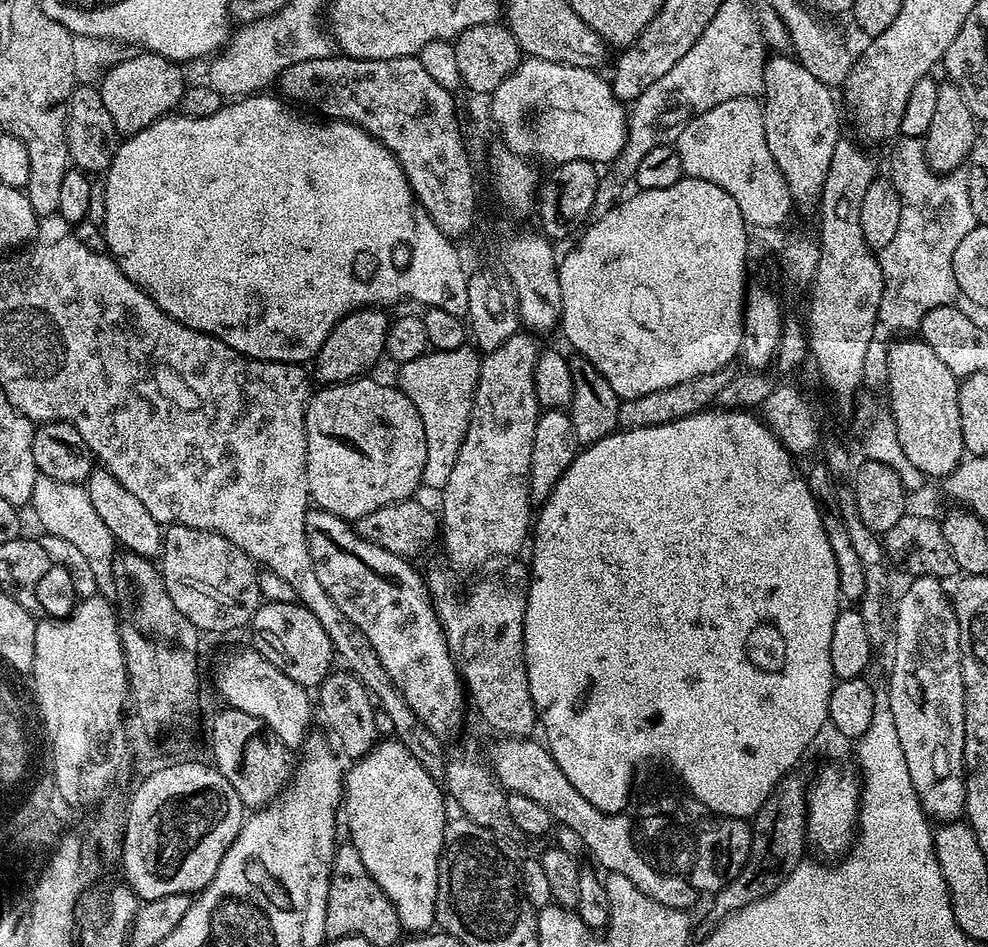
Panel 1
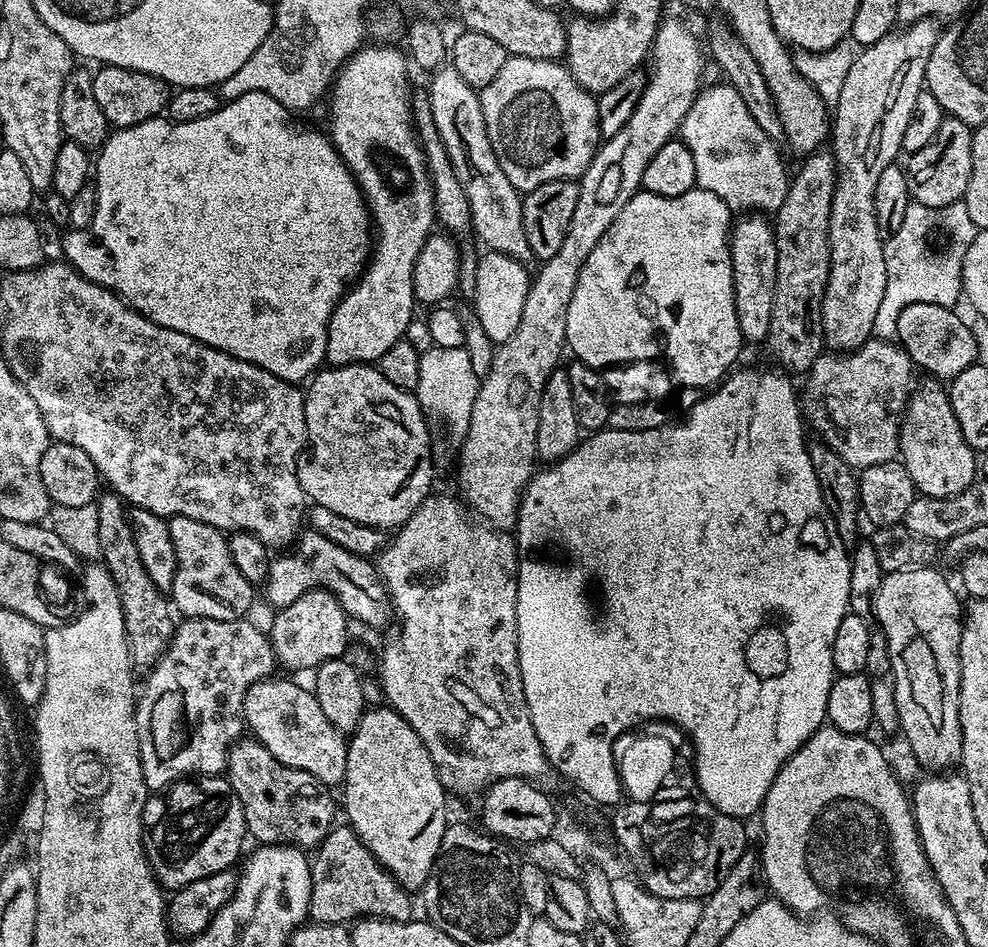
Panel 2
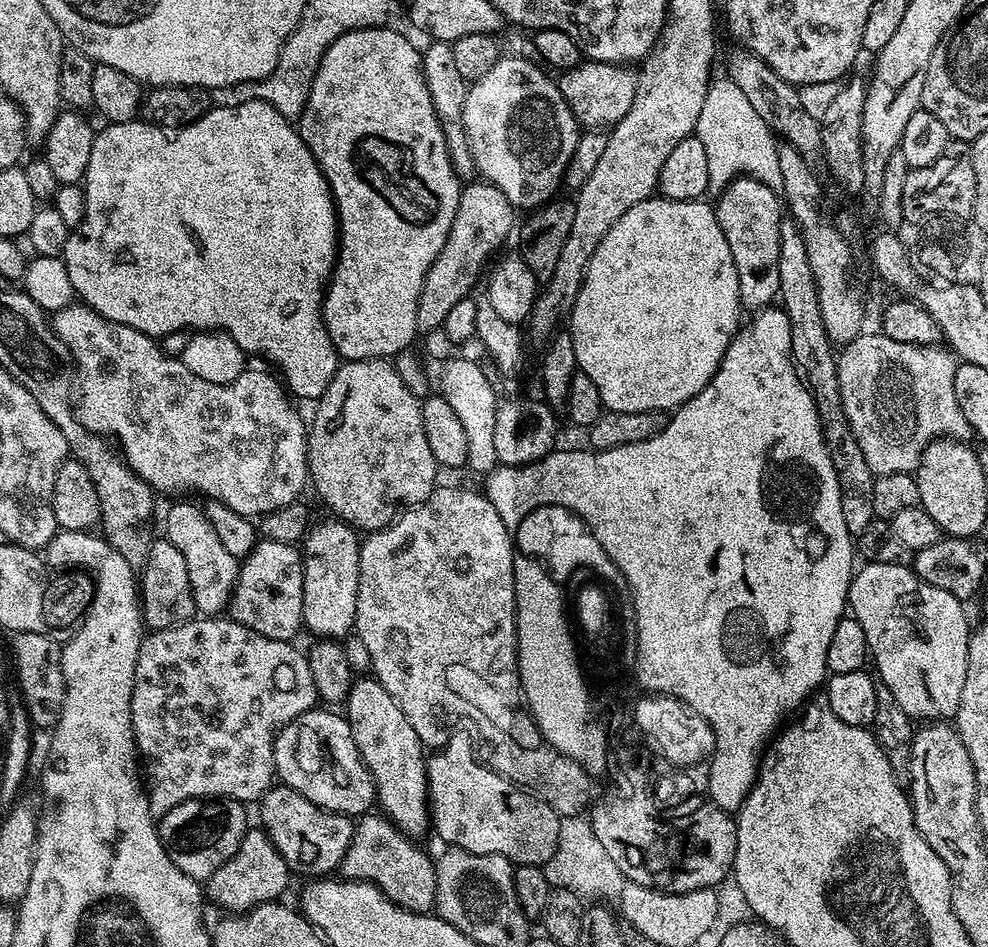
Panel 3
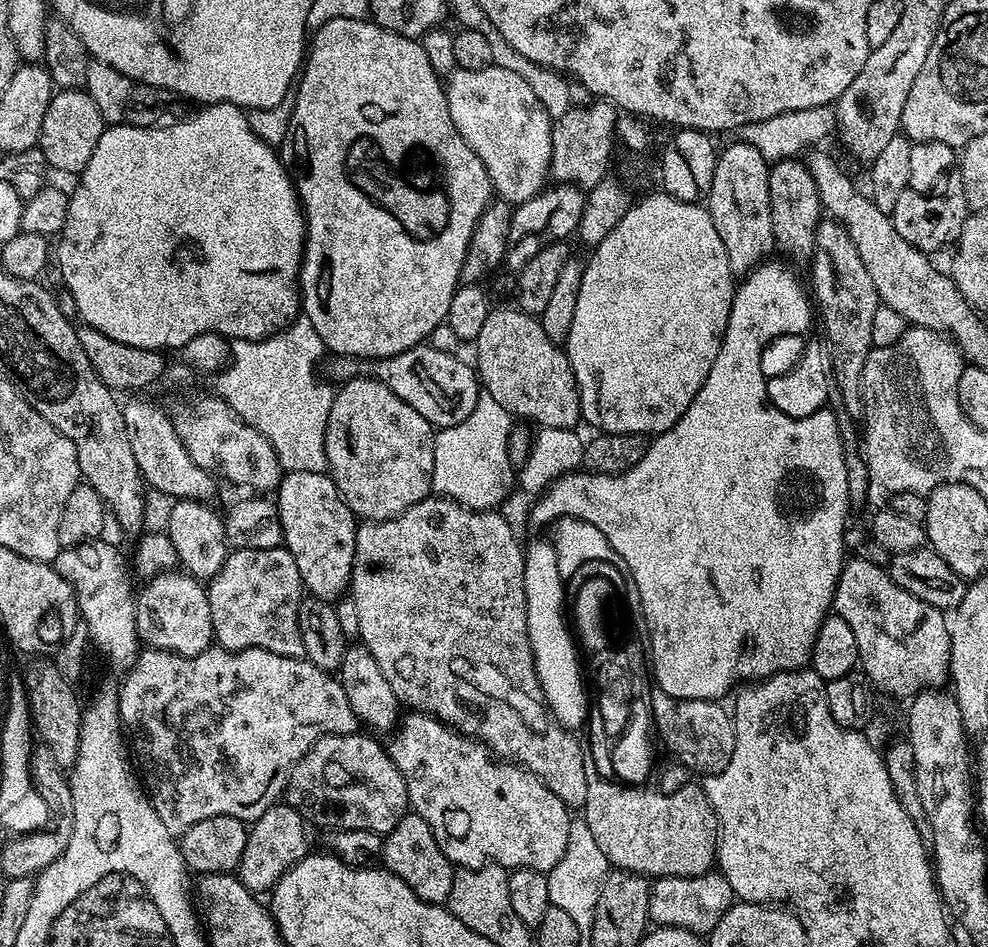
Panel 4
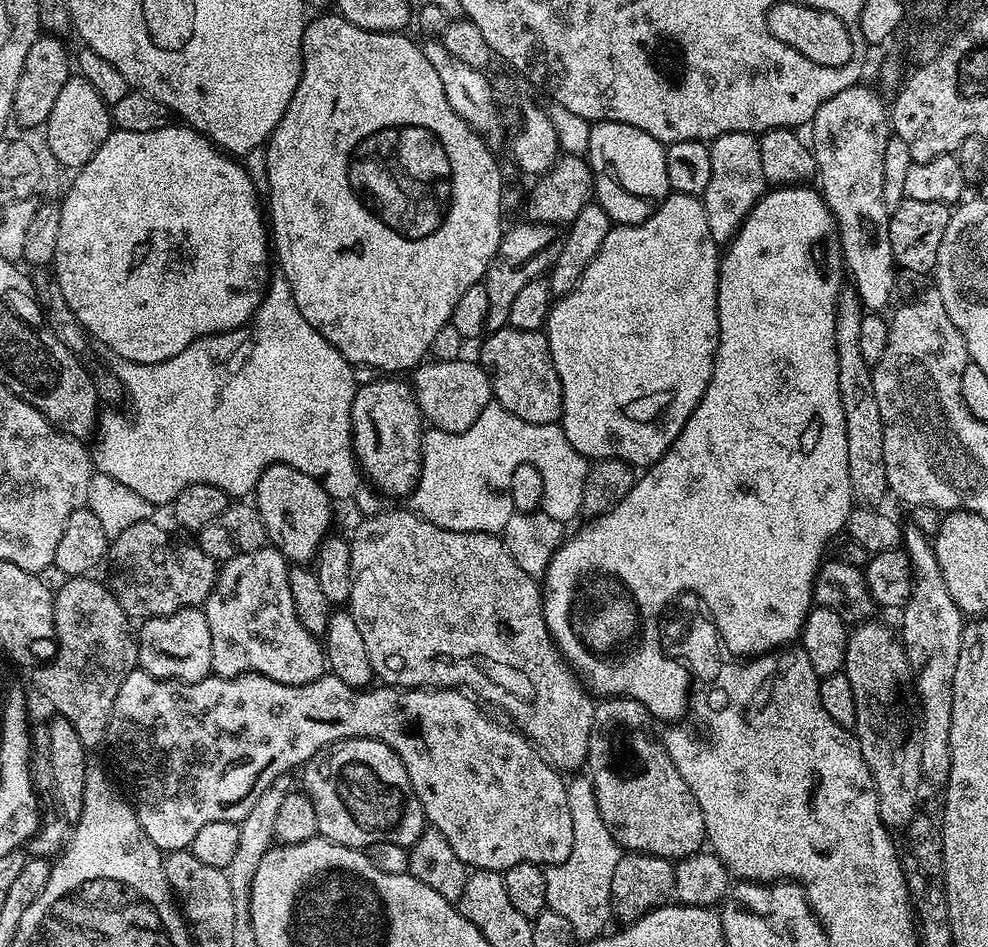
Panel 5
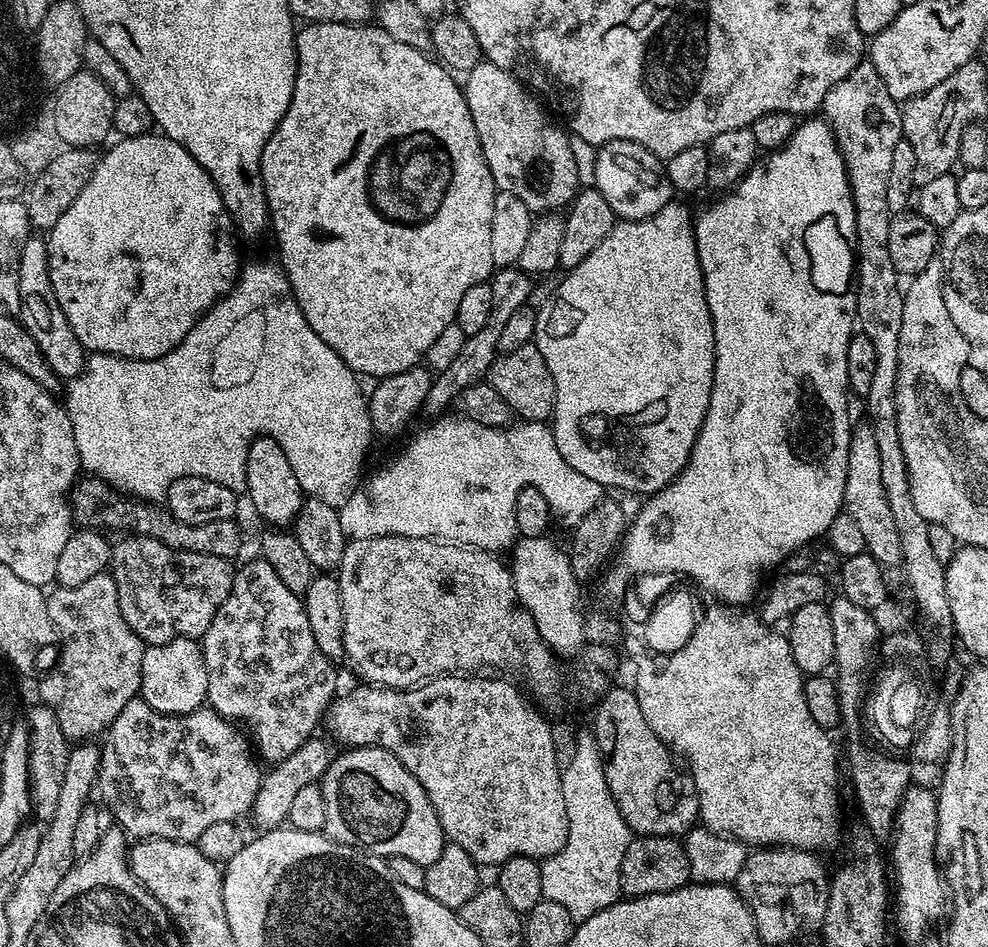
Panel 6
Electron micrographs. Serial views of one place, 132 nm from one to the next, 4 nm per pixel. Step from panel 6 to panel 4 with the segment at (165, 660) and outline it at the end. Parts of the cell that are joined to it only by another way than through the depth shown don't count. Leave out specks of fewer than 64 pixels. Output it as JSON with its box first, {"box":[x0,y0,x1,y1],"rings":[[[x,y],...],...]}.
{"box":[136,570,213,656],"rings":[[[182,570],[155,574],[139,591],[136,600],[136,636],[145,647],[168,649],[184,656],[196,656],[213,641],[207,587]]]}

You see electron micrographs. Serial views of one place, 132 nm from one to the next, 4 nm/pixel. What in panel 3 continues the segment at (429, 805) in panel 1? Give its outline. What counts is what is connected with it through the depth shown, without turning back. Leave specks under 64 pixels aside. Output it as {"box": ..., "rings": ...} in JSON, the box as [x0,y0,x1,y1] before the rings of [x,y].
{"box":[346,678,430,838],"rings":[[[374,678],[353,679],[347,708],[346,719],[354,734],[354,742],[376,783],[379,811],[405,836],[420,838],[424,831],[429,831],[430,809],[426,749],[420,743],[418,734],[414,734],[414,726],[410,726],[406,714],[402,714],[402,706],[386,694],[386,686]]]}

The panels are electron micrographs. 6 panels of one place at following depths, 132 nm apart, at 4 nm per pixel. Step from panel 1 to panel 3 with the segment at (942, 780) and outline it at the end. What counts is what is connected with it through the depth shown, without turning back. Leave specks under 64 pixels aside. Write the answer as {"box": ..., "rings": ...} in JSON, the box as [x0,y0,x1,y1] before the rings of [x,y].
{"box":[847,562,970,722],"rings":[[[869,562],[852,577],[847,611],[866,634],[870,660],[873,665],[876,663],[874,672],[879,683],[891,690],[894,702],[898,702],[913,721],[948,722],[956,715],[968,669],[970,627],[964,608],[965,605],[954,598],[954,594],[946,594],[946,590],[938,590],[938,586],[930,586],[930,582],[922,582],[922,578],[918,578],[906,564]]]}

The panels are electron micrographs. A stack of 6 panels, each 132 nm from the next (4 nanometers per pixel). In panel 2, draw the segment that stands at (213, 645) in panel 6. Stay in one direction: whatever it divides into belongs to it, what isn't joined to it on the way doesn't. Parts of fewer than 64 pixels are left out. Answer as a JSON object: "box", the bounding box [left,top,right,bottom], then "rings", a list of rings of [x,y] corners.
{"box":[266,530,394,628],"rings":[[[311,530],[299,537],[299,548],[301,560],[269,563],[266,587],[268,586],[268,600],[273,604],[273,609],[290,606],[290,602],[298,599],[305,590],[319,586],[336,597],[336,601],[353,621],[361,620],[372,628],[380,628],[388,619],[393,619],[394,609],[388,589],[380,578],[377,565],[371,559],[355,556],[350,550],[344,550],[326,536]]]}

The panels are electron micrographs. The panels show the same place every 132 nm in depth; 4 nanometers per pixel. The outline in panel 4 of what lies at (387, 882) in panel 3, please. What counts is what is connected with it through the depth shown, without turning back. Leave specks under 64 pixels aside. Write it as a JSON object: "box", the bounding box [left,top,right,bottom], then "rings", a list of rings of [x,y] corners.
{"box":[383,810,454,905],"rings":[[[411,810],[405,812],[403,818],[383,837],[383,867],[393,872],[420,900],[427,904],[443,905],[450,894],[450,886],[454,882],[454,865],[442,854],[426,818],[422,818]]]}

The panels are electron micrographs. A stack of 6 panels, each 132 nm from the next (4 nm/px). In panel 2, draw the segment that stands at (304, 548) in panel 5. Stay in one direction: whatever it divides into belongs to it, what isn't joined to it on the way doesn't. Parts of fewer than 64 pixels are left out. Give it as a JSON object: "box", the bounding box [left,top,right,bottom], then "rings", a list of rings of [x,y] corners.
{"box":[270,586,350,670],"rings":[[[317,586],[305,590],[290,606],[279,609],[272,620],[270,639],[277,661],[288,668],[315,670],[322,662],[345,655],[350,617],[331,592]]]}

